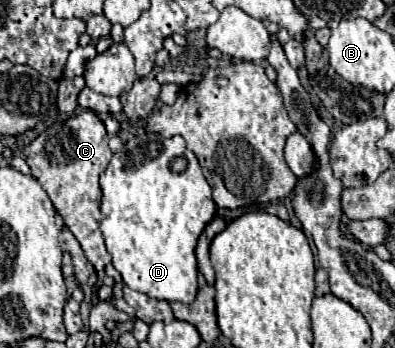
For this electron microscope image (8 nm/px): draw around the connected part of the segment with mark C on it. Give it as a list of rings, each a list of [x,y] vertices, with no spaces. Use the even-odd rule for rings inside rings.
[[[81,111],[69,117],[65,123],[53,123],[23,149],[25,161],[31,167],[31,175],[43,185],[67,229],[79,241],[87,261],[97,271],[105,269],[111,263],[111,255],[105,249],[105,241],[99,231],[99,175],[107,169],[113,155],[107,141],[109,135],[103,121],[93,111]]]

